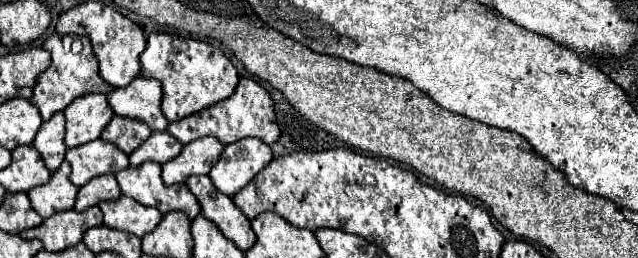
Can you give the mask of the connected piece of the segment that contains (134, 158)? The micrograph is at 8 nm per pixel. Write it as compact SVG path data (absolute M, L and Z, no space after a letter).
M167 131L151 133L149 141L145 141L145 145L139 145L129 155L129 161L131 161L131 165L141 165L145 161L165 163L165 161L177 157L181 153L181 149L183 149L183 145L177 139L173 139Z

